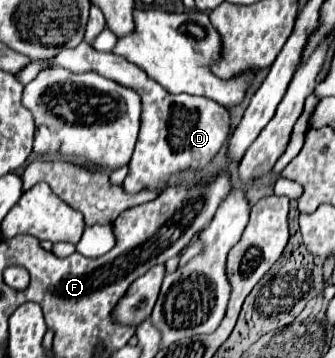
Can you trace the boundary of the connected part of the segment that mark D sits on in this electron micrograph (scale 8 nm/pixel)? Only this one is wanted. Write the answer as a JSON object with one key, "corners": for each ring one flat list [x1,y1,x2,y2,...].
{"corners":[[81,43,75,49,61,51,51,59,53,65,69,69,73,73,95,71,123,87,137,91,141,97,141,131,135,145,135,153,129,163,129,175,123,183,125,191,137,193,143,189,165,189,171,175,177,175,183,169,203,169,221,149,229,135,229,111,211,99,191,97,191,95,173,95,165,91,157,81,149,79,145,71,127,63,113,53,101,53]]}

